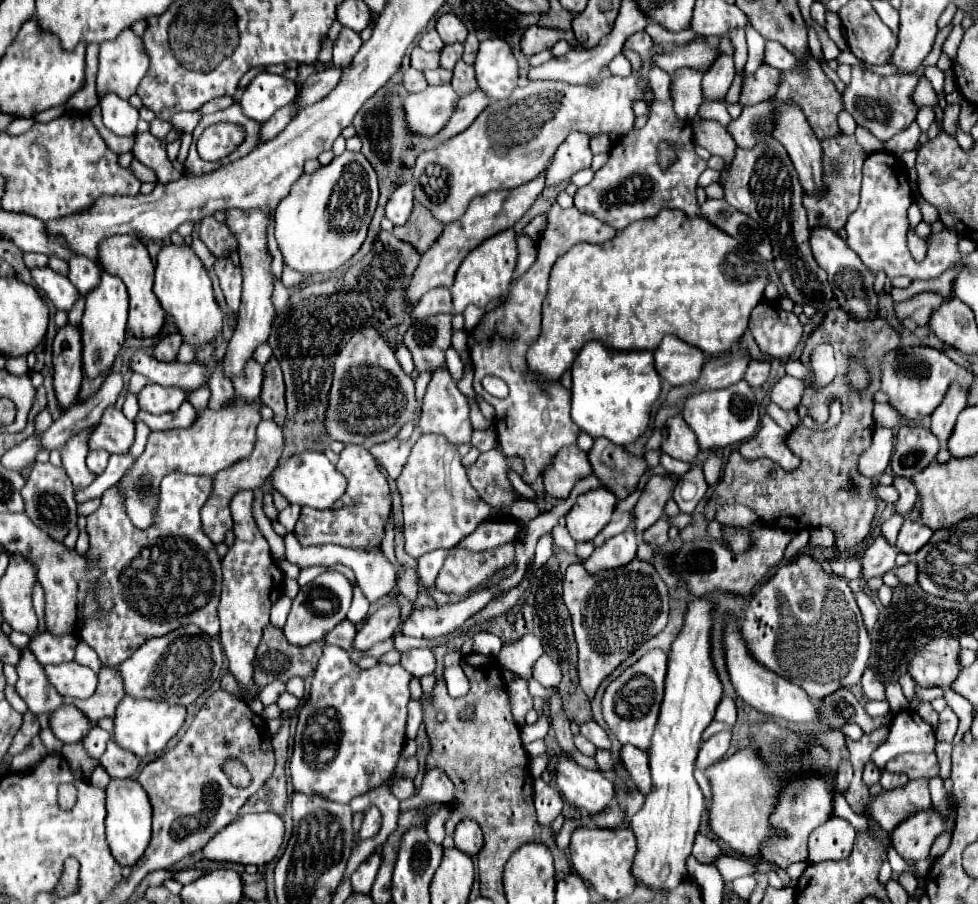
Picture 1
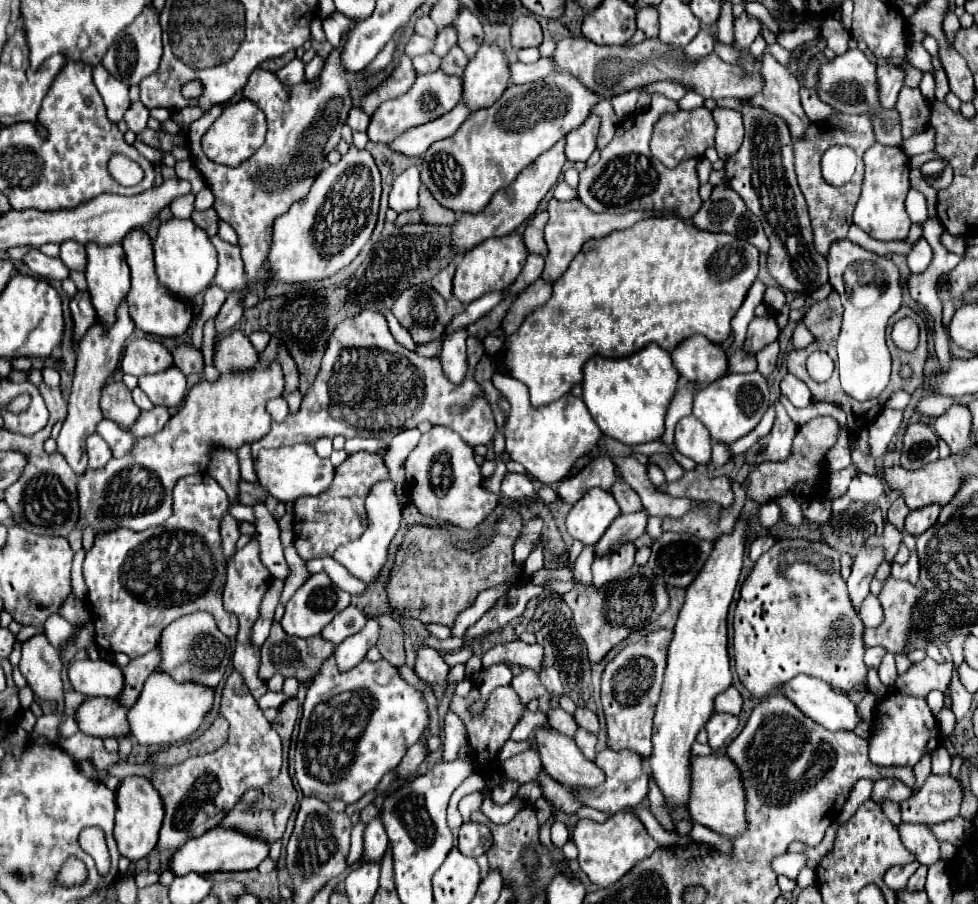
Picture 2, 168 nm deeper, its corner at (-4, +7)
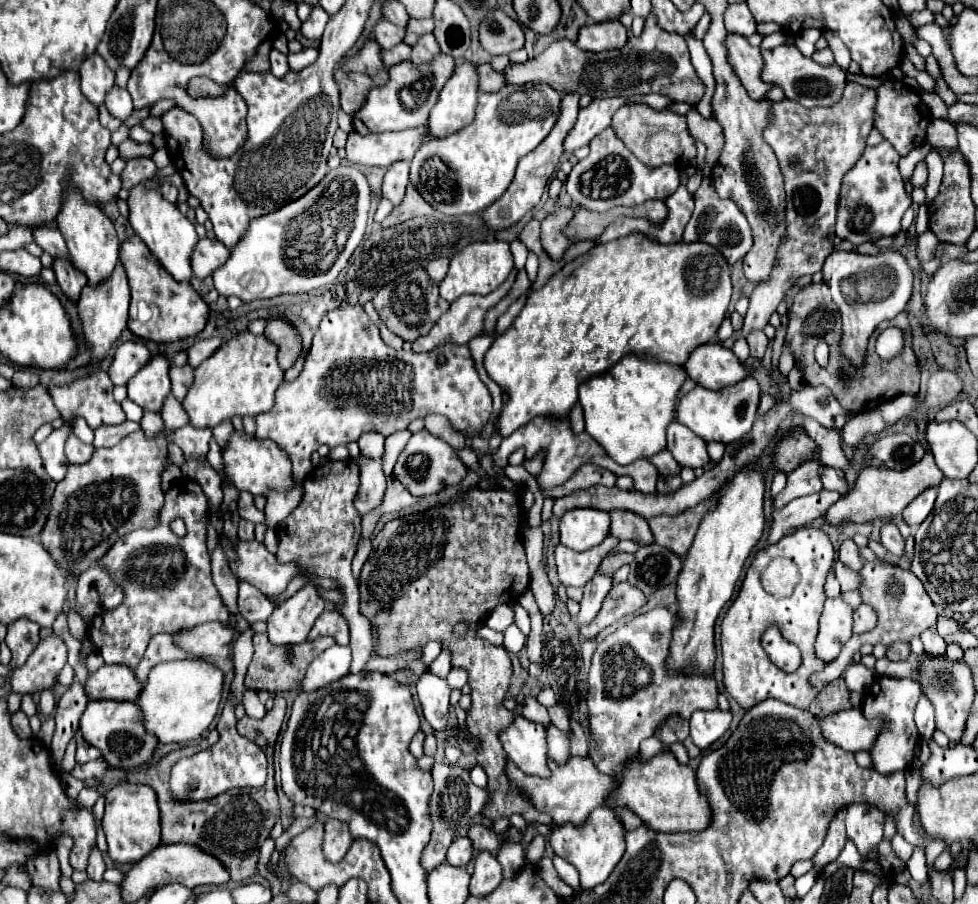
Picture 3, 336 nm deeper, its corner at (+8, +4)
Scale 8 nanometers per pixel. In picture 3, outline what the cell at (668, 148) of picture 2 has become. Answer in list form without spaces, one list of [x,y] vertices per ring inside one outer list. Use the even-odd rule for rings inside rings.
[[[634,102],[618,108],[612,120],[612,128],[618,138],[626,142],[626,148],[634,152],[638,160],[646,166],[662,166],[662,164],[690,164],[696,158],[696,140],[688,132],[686,118],[672,110],[654,110],[646,104]]]

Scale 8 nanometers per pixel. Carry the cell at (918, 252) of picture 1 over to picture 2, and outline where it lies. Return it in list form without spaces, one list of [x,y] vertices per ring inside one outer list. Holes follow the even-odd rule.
[[[920,237],[908,253],[908,267],[912,273],[922,273],[926,271],[930,261],[932,261],[932,247]]]

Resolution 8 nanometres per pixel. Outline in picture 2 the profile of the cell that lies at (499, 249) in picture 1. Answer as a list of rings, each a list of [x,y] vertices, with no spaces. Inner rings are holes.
[[[518,233],[482,241],[474,249],[466,251],[462,255],[462,259],[458,261],[458,269],[454,275],[454,297],[460,299],[464,305],[468,305],[474,299],[480,299],[482,295],[490,293],[490,291],[500,291],[500,289],[512,285],[516,281],[516,277],[520,275],[520,271],[526,263],[526,257],[528,257],[528,251]]]

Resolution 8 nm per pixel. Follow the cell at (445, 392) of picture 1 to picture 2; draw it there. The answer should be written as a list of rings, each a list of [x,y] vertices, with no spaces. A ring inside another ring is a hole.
[[[466,327],[442,335],[444,347],[440,353],[440,361],[444,373],[450,377],[452,383],[462,383],[466,373],[466,339],[468,339]]]

